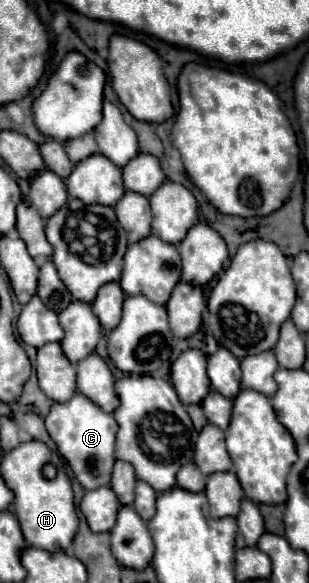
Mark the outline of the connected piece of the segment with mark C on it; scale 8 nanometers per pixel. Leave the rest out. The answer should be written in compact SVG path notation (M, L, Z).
M74 394L66 404L54 404L46 416L46 430L56 442L58 452L72 468L76 480L86 490L94 490L110 484L112 466L114 466L114 444L118 424L112 414L102 412L92 400L86 400L82 394Z

